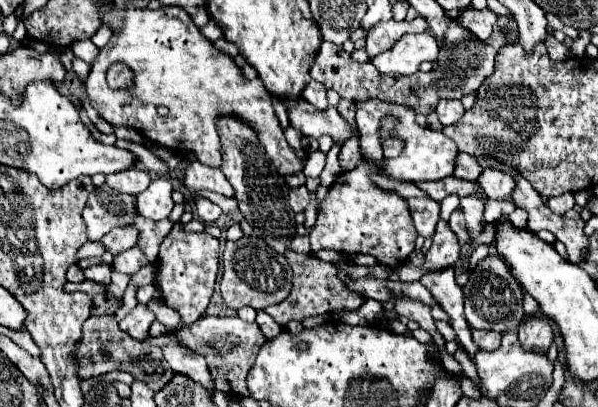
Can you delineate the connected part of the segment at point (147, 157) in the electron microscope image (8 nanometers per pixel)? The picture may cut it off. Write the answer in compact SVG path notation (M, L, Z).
M117 139L115 146L135 154L142 165L149 171L155 172L158 175L168 174L169 168L167 164L152 152L146 152L149 150L145 146L137 145L136 143L131 143L122 139Z

